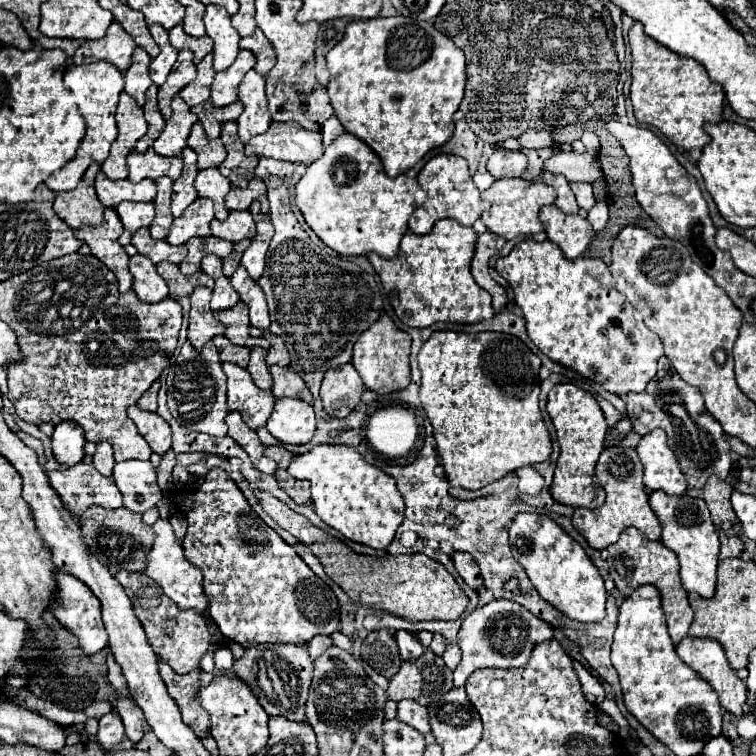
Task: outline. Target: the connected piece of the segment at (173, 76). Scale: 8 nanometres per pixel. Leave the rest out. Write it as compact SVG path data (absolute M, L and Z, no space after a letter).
M179 50L179 58L173 64L173 70L167 78L167 82L159 88L159 110L163 118L167 120L171 116L171 98L179 94L191 80L195 80L197 70L193 62L193 52L191 50Z

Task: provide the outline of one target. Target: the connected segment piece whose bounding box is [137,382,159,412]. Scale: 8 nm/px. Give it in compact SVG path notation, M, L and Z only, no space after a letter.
M155 382L137 402L139 408L143 410L149 410L149 412L155 412L157 410L157 392L159 392L159 382Z

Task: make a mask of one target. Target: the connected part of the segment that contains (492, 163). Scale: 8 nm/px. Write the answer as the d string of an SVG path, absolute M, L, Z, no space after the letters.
M497 148L493 156L487 160L487 170L495 178L519 178L527 168L527 156L521 150L505 150Z

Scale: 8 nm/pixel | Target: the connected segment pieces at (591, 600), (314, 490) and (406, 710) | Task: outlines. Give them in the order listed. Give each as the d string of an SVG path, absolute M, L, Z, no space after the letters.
M517 514L509 528L509 542L515 560L525 568L535 590L549 604L571 620L599 622L605 618L607 592L603 588L603 578L585 550L557 522L545 514Z
M337 444L313 446L309 452L293 458L289 474L311 482L311 502L317 516L327 526L339 530L347 540L371 548L385 548L391 544L403 522L405 502L395 486L395 480L383 470L371 466L355 448Z
M403 700L403 702L399 702L397 718L401 722L409 724L411 728L415 728L421 734L431 732L431 728L429 728L429 712L427 712L425 706L415 704L415 700Z

